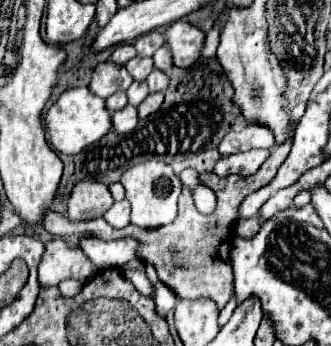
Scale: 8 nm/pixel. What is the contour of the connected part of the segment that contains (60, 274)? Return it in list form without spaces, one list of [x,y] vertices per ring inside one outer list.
[[[55,239],[45,243],[47,251],[39,265],[39,285],[55,287],[65,279],[77,279],[81,283],[91,281],[97,267],[85,257],[83,251],[75,251],[67,241]]]

